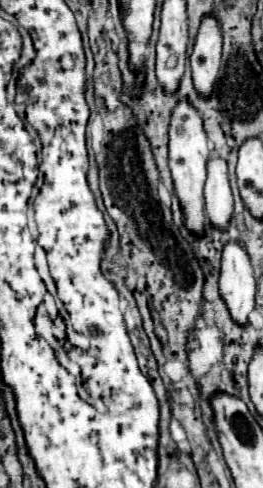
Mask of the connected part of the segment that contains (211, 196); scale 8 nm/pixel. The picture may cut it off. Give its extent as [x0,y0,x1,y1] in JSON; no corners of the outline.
[205,158,233,228]

